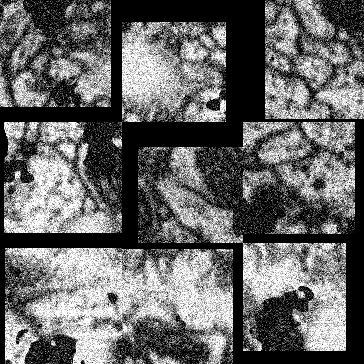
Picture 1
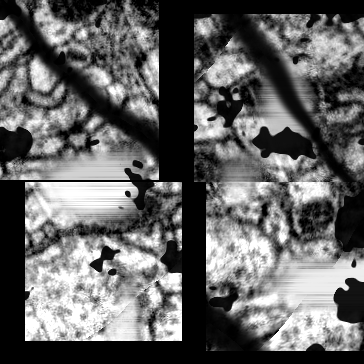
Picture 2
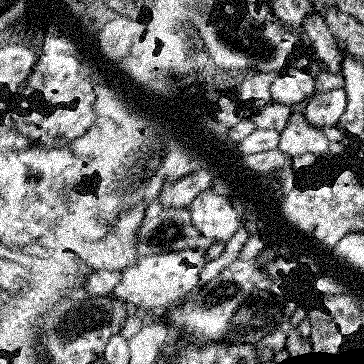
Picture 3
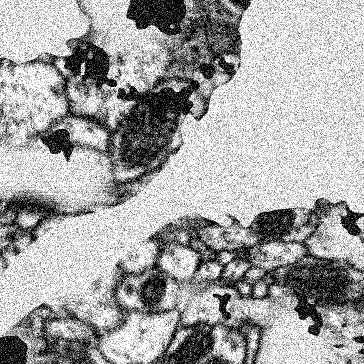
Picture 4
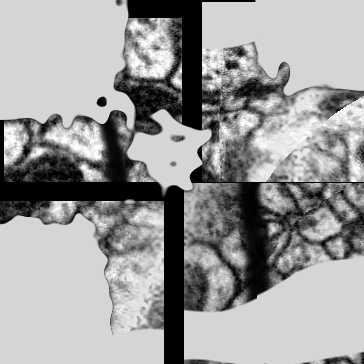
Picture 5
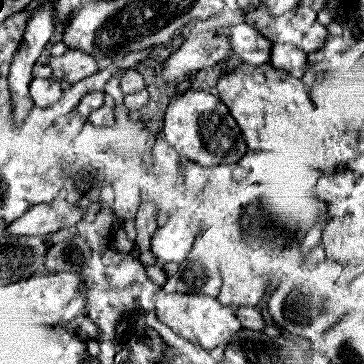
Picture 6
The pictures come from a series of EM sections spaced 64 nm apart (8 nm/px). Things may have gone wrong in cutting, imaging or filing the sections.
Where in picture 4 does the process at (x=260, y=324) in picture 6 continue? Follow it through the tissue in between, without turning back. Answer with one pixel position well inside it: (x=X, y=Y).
(x=74, y=331)

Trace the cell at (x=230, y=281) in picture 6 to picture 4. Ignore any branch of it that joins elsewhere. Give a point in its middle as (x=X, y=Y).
(x=97, y=306)

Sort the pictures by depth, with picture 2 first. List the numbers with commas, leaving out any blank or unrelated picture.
2, 4, 5, 1, 3, 6

